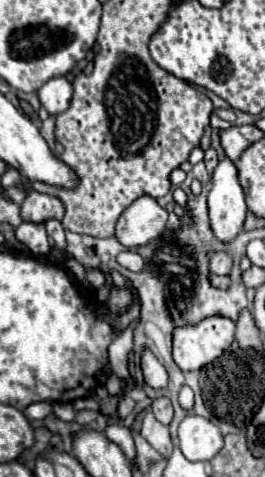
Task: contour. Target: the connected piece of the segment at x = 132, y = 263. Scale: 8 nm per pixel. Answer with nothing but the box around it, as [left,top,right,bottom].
[117,250,145,272]

